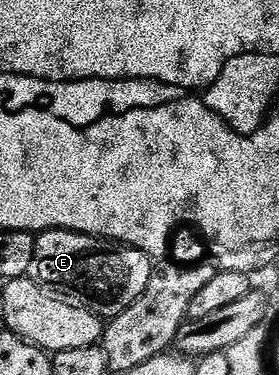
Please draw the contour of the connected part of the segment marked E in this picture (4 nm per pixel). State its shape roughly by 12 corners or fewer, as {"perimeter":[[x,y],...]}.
{"perimeter":[[53,230],[31,279],[101,318],[146,290],[153,257]]}

